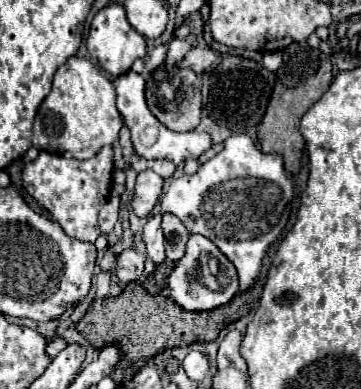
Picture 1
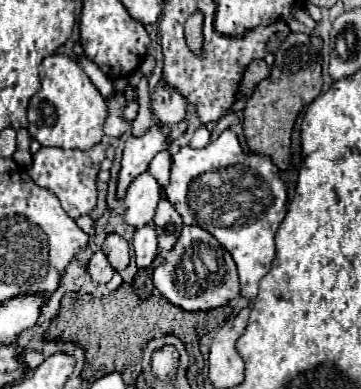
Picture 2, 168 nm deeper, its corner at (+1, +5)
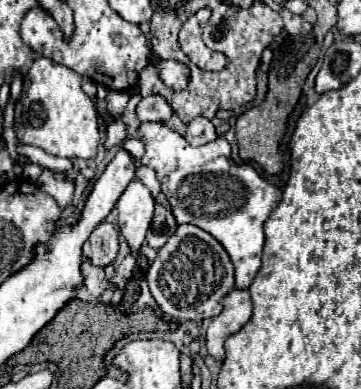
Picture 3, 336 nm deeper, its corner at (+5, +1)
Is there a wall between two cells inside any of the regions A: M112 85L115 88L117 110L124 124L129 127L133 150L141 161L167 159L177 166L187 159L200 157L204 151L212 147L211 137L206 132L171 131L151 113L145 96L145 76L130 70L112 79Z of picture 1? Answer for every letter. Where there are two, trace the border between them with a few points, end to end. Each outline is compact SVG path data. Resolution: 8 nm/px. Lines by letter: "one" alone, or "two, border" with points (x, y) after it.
A: one

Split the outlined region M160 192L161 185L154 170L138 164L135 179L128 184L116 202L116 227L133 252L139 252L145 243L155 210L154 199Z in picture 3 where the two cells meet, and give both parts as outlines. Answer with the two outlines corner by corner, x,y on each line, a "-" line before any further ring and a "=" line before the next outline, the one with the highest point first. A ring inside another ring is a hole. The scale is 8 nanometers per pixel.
137,165
137,169
135,170
135,179
140,180
153,198
156,198
161,192
161,185
158,181
158,177
154,173
154,170
148,166
=
134,179
116,202
116,227
133,252
139,252
145,243
155,210
154,199
148,188
140,180

